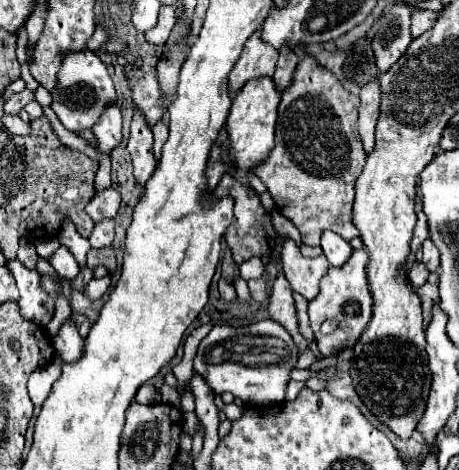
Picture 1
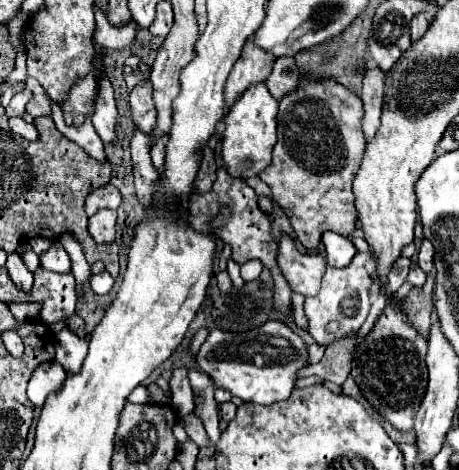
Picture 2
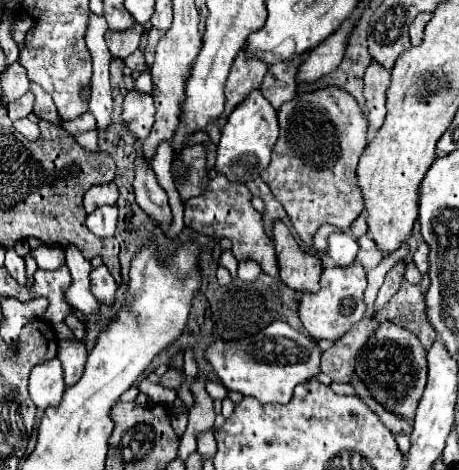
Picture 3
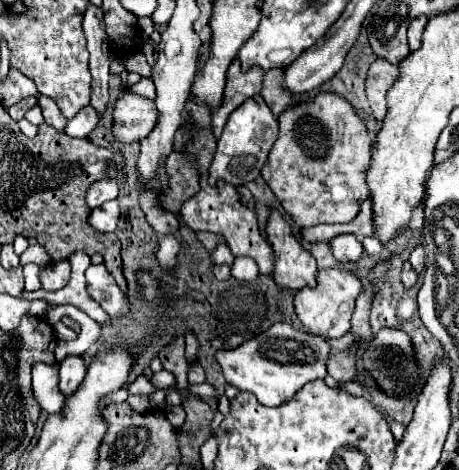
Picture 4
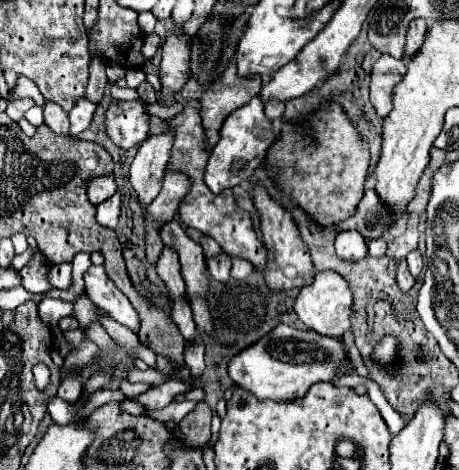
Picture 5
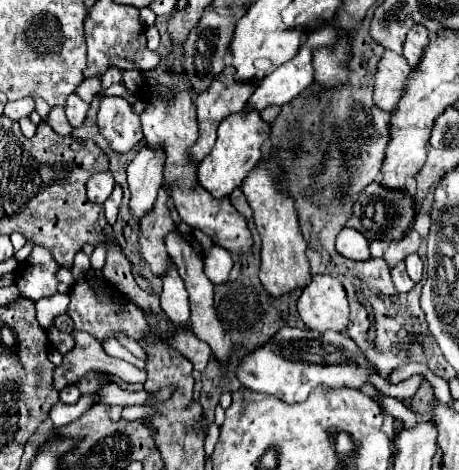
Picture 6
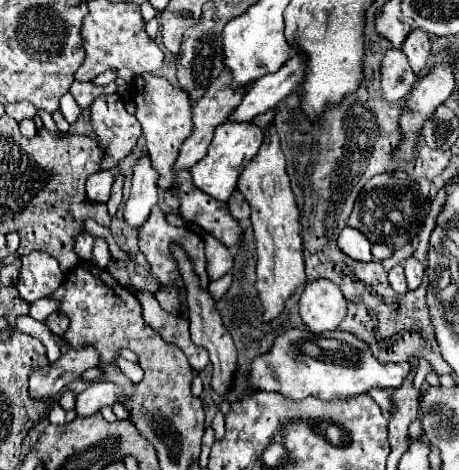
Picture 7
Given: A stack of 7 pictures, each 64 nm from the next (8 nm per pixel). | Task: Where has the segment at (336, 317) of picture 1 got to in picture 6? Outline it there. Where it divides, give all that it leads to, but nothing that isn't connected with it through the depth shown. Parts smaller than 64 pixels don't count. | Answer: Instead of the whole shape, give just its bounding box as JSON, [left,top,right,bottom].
[298,274,348,332]

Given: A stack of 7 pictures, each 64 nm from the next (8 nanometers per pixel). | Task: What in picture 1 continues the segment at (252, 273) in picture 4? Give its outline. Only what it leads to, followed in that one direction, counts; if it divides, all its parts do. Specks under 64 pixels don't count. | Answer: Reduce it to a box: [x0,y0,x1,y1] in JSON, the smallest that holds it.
[240,258,264,280]

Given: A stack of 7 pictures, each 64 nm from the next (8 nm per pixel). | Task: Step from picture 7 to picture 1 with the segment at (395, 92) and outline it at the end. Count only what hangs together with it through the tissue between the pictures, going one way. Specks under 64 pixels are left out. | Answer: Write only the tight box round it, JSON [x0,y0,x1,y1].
[358,80,380,152]

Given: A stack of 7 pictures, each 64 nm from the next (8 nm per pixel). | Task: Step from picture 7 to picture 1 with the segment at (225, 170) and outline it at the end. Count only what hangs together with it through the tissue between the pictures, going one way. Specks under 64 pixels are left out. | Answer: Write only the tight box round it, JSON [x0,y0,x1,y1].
[226,76,282,170]

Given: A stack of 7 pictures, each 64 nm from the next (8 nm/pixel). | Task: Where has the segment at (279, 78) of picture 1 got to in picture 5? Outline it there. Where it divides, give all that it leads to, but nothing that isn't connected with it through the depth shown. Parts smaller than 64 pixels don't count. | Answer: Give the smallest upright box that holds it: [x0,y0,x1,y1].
[266,100,284,120]

